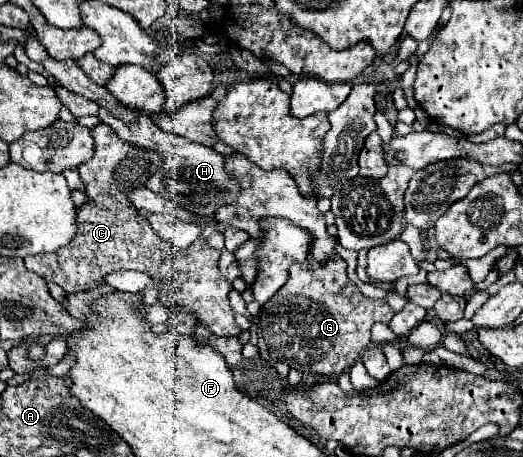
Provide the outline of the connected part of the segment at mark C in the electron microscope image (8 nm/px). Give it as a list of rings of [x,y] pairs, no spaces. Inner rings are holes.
[[[103,122],[91,128],[91,134],[95,138],[95,156],[77,168],[89,198],[89,202],[79,208],[79,234],[69,246],[63,246],[55,254],[27,256],[25,268],[39,274],[45,282],[59,284],[67,294],[97,288],[101,278],[115,270],[145,272],[157,280],[167,280],[179,294],[181,306],[195,312],[197,320],[213,334],[239,336],[241,328],[235,324],[235,314],[229,306],[231,284],[219,272],[221,252],[205,244],[203,238],[197,238],[189,248],[175,248],[171,242],[163,240],[127,200],[127,190],[143,186],[147,178],[161,168],[163,154],[121,140]]]

